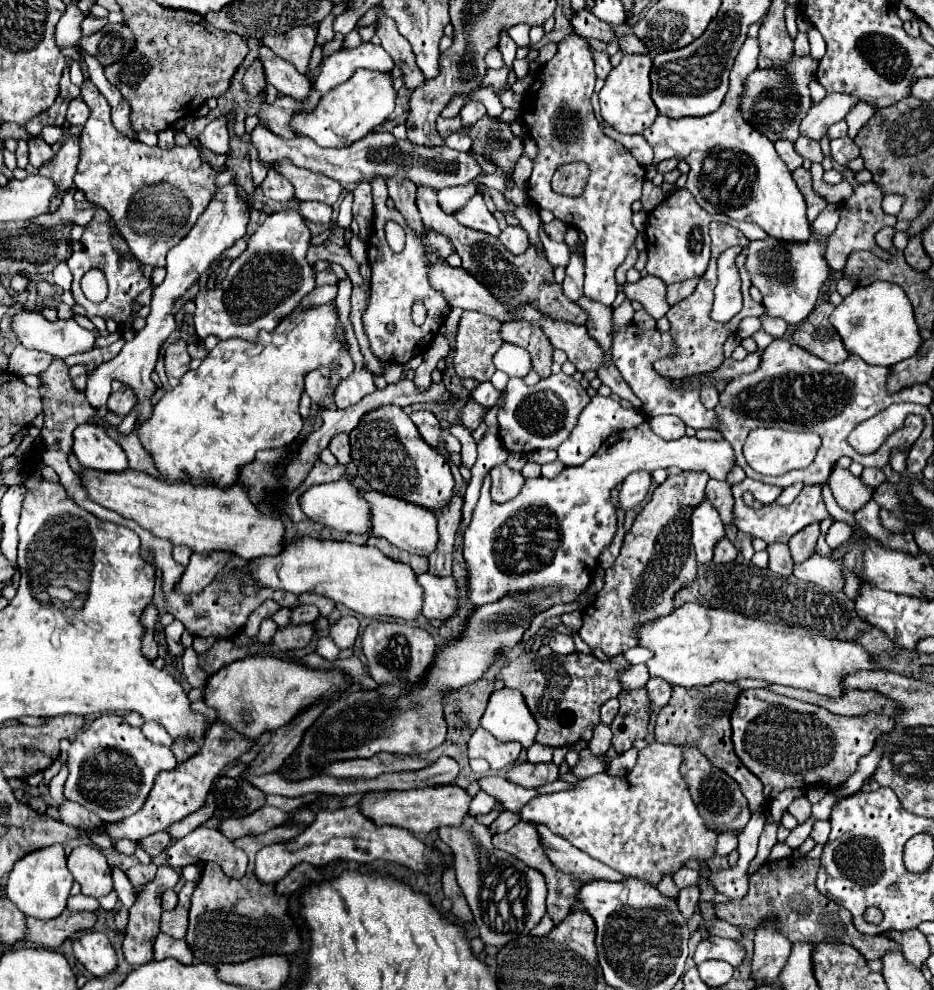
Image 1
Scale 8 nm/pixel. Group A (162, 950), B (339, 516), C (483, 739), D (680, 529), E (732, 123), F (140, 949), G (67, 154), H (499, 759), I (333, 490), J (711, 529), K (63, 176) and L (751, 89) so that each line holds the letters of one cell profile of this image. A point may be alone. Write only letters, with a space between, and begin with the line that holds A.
A
B I
C H
D
E
F
G K
J
L

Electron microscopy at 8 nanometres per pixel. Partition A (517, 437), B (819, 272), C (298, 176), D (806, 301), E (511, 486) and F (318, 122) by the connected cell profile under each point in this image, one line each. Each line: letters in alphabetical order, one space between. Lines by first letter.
A
B D
C
E
F

